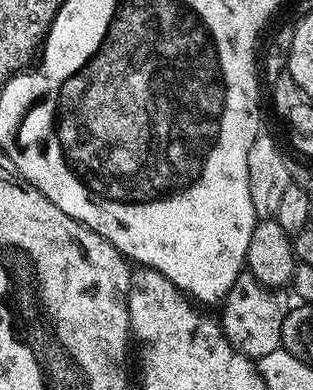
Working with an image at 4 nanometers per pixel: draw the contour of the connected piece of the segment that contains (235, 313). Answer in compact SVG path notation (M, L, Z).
M250 272L237 277L233 287L223 299L220 326L235 350L257 361L279 350L282 344L283 318L290 308L289 292L260 284Z

